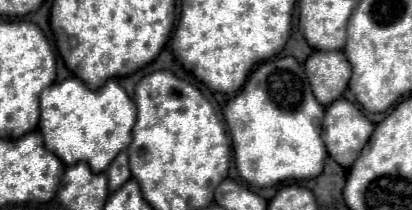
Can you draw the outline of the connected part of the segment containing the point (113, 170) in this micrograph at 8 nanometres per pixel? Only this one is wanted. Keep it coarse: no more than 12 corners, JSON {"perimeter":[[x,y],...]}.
{"perimeter":[[120,152],[106,170],[108,188],[116,192],[130,180],[128,156]]}

